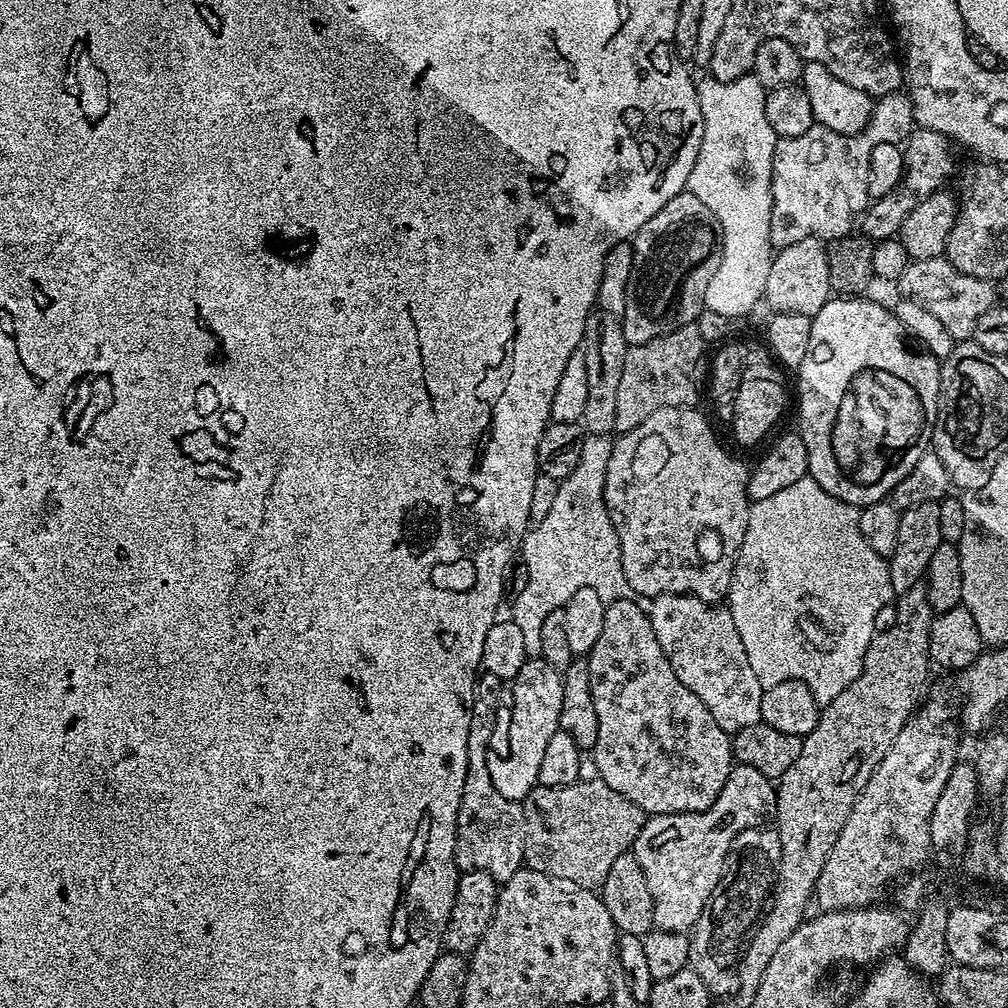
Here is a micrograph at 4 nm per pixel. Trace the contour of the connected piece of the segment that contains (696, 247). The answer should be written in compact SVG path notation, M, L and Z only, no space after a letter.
M679 192L662 206L662 210L658 210L658 214L654 214L654 218L650 218L650 222L646 222L646 226L638 229L630 243L632 265L626 282L624 315L620 317L625 342L629 346L650 342L650 338L670 334L687 324L696 324L700 312L705 311L706 286L710 286L710 278L714 278L714 270L718 270L724 249L714 214L710 214L692 192Z

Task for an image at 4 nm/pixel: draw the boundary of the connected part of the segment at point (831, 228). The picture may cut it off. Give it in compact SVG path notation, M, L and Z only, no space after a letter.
M897 90L875 101L868 125L858 134L843 136L814 126L806 134L798 134L798 138L781 139L772 163L769 236L773 249L802 242L807 236L831 242L849 235L853 231L852 219L856 220L870 204L866 186L871 151L879 143L899 145L913 128L912 102Z

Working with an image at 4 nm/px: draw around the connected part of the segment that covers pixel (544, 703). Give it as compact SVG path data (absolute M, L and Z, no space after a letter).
M528 658L517 676L510 682L512 687L512 714L508 720L508 756L501 760L489 759L488 769L494 782L494 790L507 800L523 801L532 788L537 787L538 766L550 738L560 727L562 714L562 676L545 660Z

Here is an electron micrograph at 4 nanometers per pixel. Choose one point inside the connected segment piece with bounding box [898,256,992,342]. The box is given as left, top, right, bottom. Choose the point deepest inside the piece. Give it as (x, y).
(957, 300)

